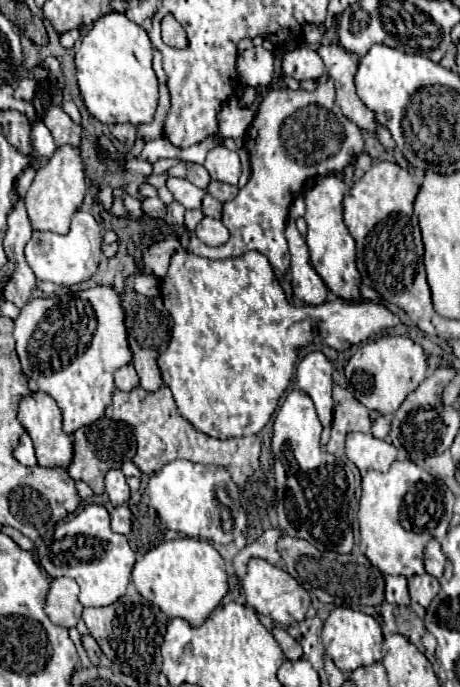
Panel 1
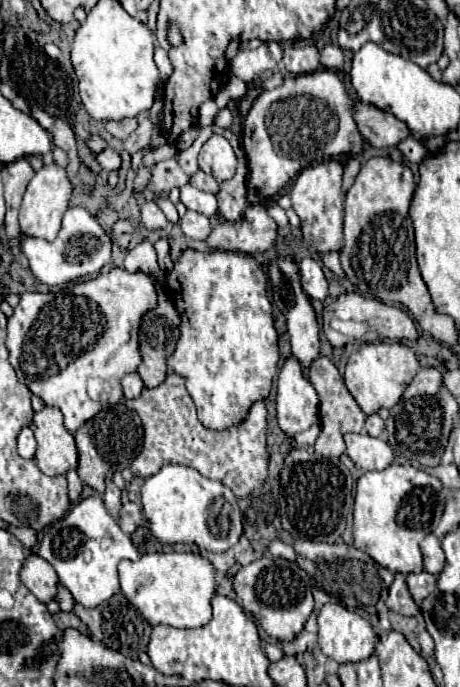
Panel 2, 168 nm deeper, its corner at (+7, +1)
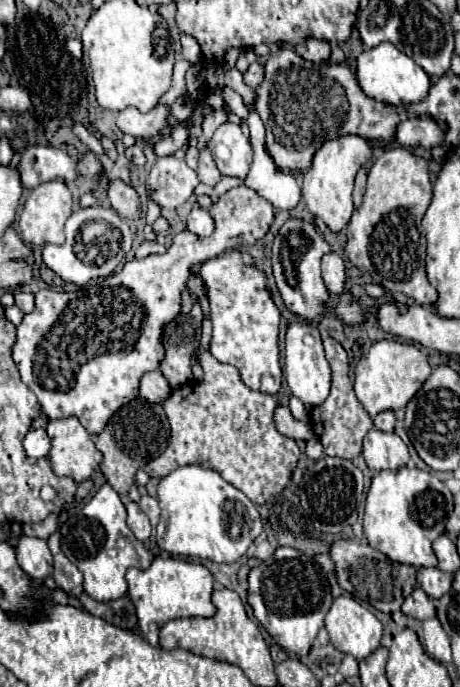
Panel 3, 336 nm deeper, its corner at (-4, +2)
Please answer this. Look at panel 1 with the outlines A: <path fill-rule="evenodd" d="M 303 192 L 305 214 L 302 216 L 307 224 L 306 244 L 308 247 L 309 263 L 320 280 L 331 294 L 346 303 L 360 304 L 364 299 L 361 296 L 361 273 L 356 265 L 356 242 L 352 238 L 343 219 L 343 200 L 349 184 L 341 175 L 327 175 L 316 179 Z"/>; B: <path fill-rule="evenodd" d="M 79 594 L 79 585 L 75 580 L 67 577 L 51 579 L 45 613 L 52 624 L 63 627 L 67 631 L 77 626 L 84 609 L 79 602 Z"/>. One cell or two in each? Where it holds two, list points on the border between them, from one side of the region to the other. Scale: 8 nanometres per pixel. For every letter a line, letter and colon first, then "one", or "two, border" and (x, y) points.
A: one
B: one

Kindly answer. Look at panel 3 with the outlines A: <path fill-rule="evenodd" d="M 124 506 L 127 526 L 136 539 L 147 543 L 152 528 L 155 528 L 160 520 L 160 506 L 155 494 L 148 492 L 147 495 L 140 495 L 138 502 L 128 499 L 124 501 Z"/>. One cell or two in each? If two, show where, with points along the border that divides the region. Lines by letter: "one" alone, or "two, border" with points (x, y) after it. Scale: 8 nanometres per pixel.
A: two, border (138, 502), (140, 510), (152, 527)

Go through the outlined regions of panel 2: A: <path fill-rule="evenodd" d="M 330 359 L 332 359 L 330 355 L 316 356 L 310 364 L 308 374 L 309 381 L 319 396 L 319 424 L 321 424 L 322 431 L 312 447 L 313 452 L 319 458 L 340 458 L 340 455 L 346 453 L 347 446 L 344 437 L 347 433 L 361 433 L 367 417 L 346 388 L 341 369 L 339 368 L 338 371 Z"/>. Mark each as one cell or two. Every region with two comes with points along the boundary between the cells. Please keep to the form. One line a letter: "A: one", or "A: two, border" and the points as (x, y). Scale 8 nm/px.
A: one

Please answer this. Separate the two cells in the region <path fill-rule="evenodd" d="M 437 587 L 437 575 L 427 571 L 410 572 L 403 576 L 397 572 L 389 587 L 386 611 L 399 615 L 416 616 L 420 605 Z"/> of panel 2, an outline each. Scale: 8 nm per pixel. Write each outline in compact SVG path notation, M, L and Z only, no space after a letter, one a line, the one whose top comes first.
M427 571L410 572L405 575L405 580L412 598L419 606L437 587L437 575L432 575Z
M397 572L393 583L389 587L388 599L385 601L386 611L399 613L399 615L416 616L421 609L406 584L405 576Z

